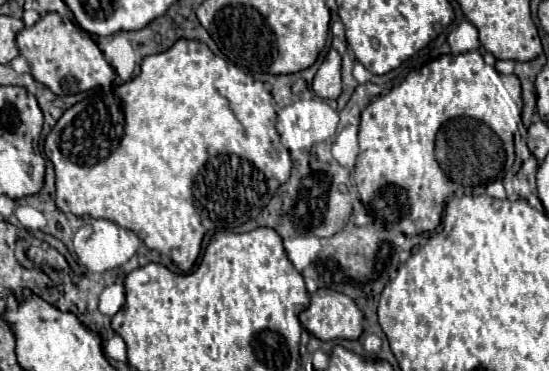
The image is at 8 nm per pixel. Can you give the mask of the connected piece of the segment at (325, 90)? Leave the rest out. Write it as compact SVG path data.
M329 49L327 59L321 63L313 79L313 91L321 99L337 99L341 95L341 55L335 49Z

